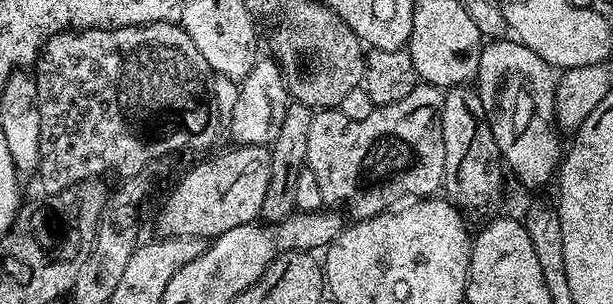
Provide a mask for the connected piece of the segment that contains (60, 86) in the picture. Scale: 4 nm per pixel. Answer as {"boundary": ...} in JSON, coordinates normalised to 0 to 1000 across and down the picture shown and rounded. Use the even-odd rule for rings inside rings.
{"boundary":[[[263,66],[253,79],[210,79],[206,92],[142,92],[126,112],[114,99],[93,105],[69,158],[52,237],[52,260],[65,375],[65,520],[59,579],[60,589],[69,589],[69,618],[75,638],[101,632],[106,618],[121,615],[122,605],[152,595],[152,579],[163,576],[171,553],[179,566],[194,566],[199,586],[207,586],[230,563],[253,520],[277,507],[271,500],[297,500],[302,487],[336,487],[343,474],[343,391],[347,398],[352,382],[343,296],[346,240],[339,204],[333,204],[333,178],[320,164],[320,138],[307,125],[295,76]],[[238,444],[251,457],[246,474],[238,474]]]}

